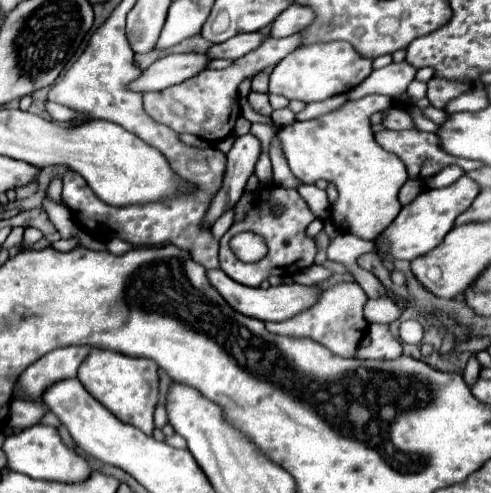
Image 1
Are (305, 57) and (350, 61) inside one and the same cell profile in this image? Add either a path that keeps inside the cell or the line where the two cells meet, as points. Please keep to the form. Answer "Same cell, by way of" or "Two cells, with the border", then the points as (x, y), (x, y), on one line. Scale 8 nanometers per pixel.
Same cell, by way of (327, 59)

